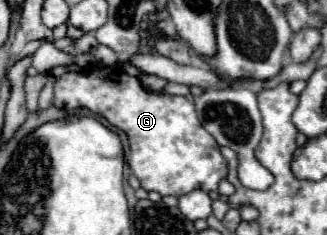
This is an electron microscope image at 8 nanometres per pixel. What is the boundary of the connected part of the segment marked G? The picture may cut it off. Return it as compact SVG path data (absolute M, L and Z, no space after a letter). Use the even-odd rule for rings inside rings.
M92 68L88 72L66 72L62 74L54 84L54 98L52 106L60 110L76 110L76 108L88 108L94 114L104 116L112 126L120 128L128 136L130 156L128 164L134 176L140 180L140 186L144 190L154 190L162 196L182 196L192 190L218 190L218 182L226 176L226 160L220 154L220 146L216 140L202 128L194 104L186 100L184 96L170 96L170 94L156 94L142 86L142 82L136 76L126 74L120 70L118 80L108 80L100 76L100 68Z

